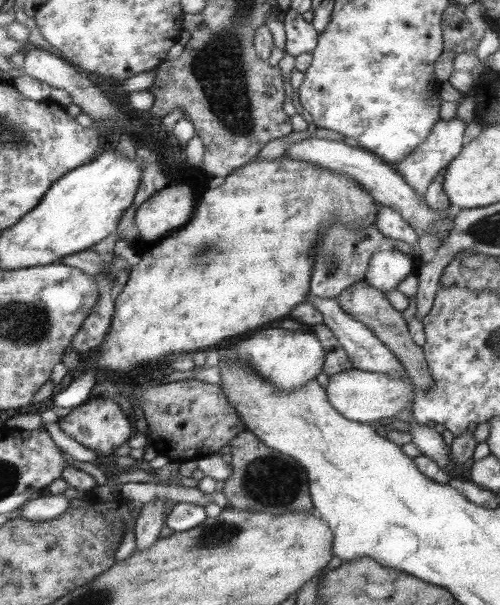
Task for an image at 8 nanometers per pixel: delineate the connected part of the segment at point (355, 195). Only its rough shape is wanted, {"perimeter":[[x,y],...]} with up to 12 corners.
{"perimeter":[[277,157],[198,192],[119,292],[94,374],[288,317],[343,175]]}

